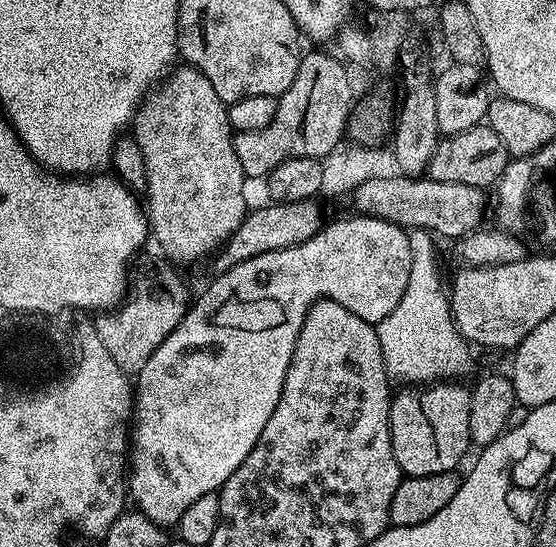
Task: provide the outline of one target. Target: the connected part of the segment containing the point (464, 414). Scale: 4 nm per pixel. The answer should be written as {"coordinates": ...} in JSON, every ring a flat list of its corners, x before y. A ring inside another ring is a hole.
{"coordinates":[[436,381,430,385,407,385,402,389,396,390,391,400,391,420,389,429,391,430,391,444,393,445,393,457,397,457,397,465,404,476,425,477,433,473,445,473,446,471,455,471,458,463,467,455,467,450,472,450,473,444,471,434,469,433,469,413,471,412,471,387,465,385,462,387,459,381]]}

